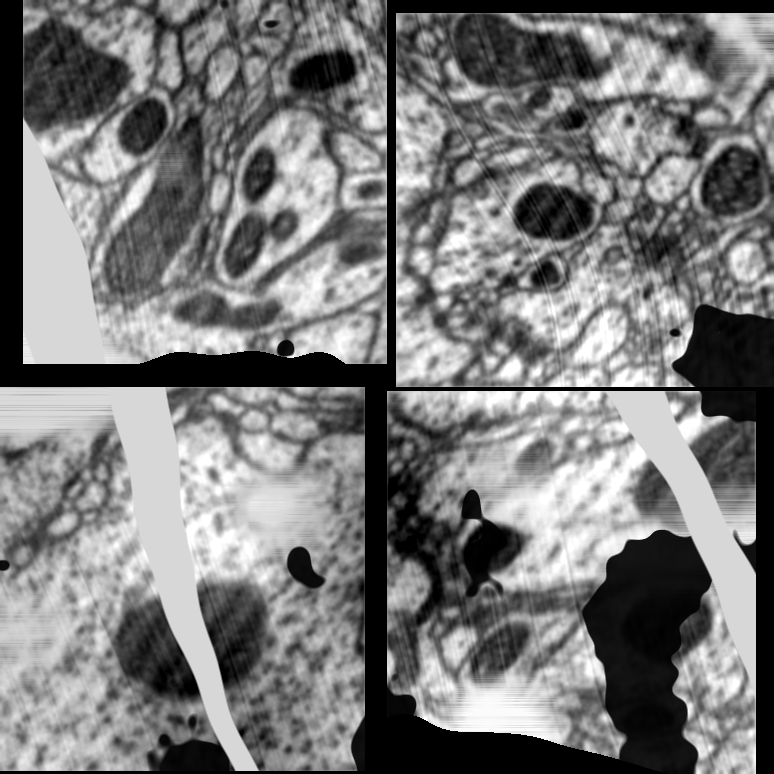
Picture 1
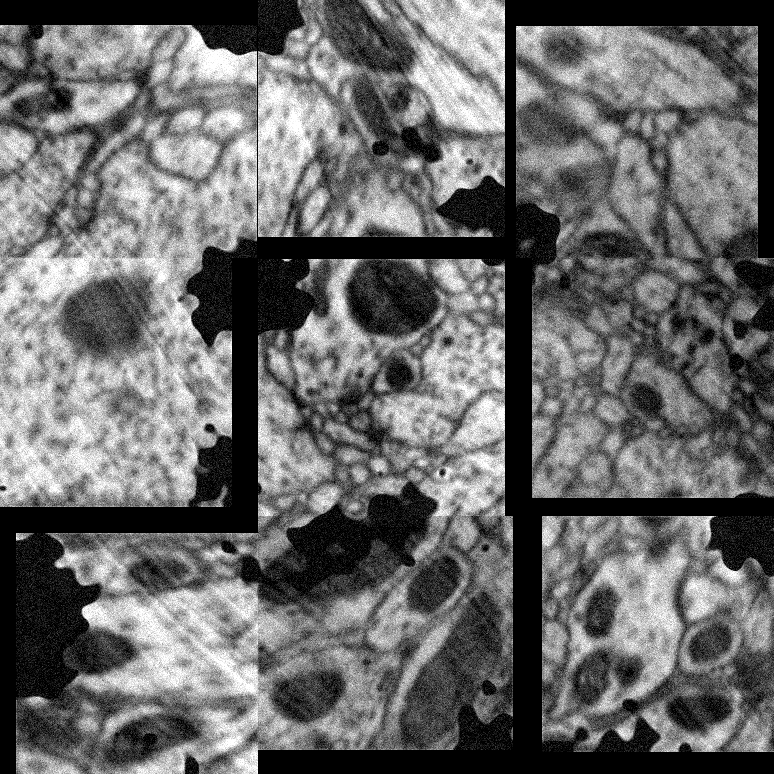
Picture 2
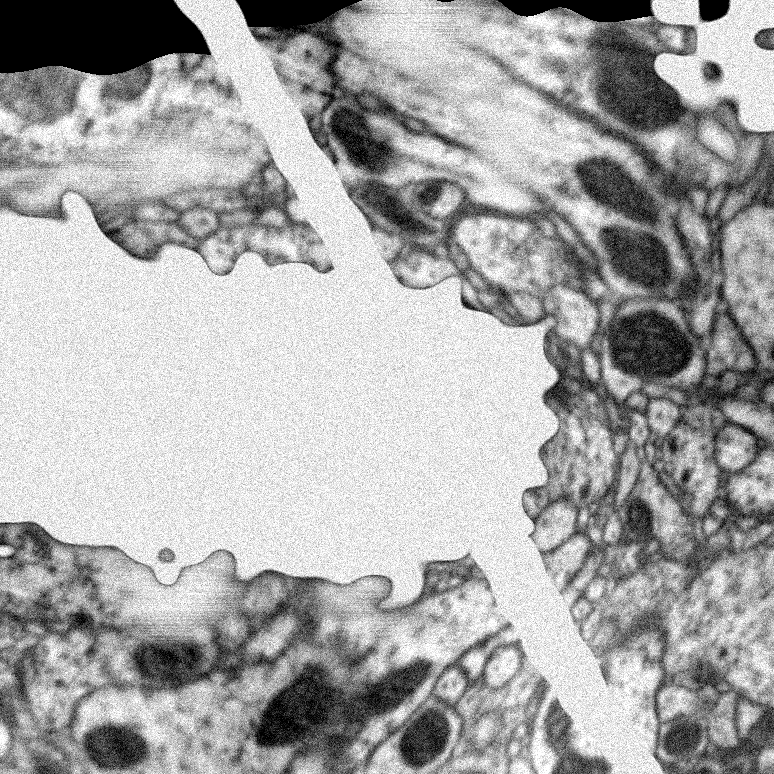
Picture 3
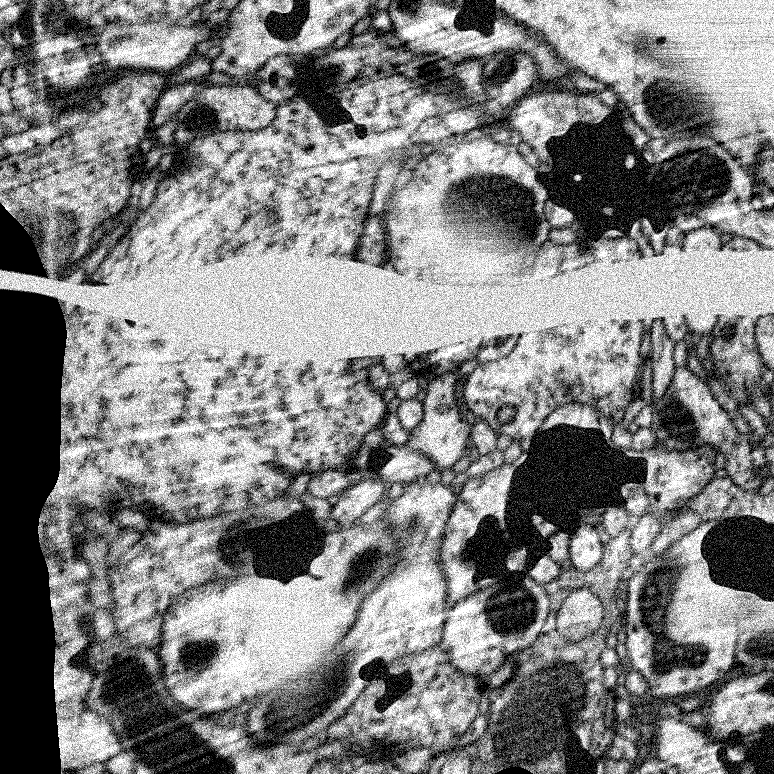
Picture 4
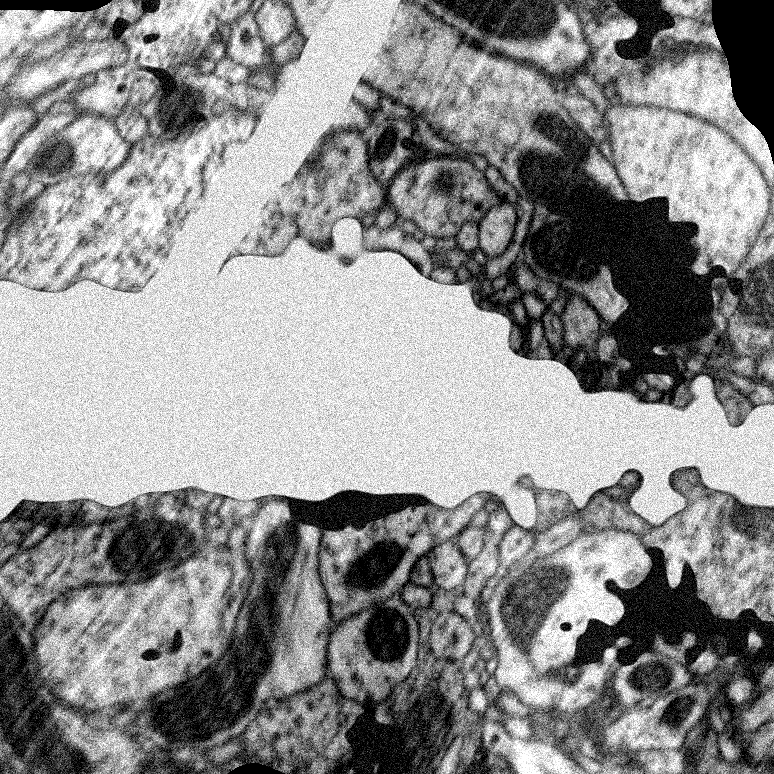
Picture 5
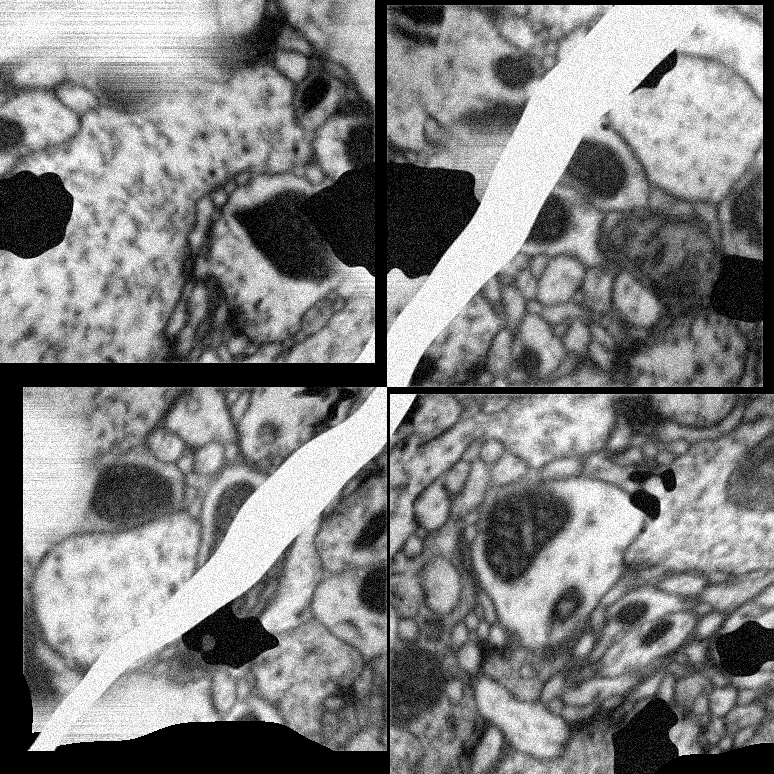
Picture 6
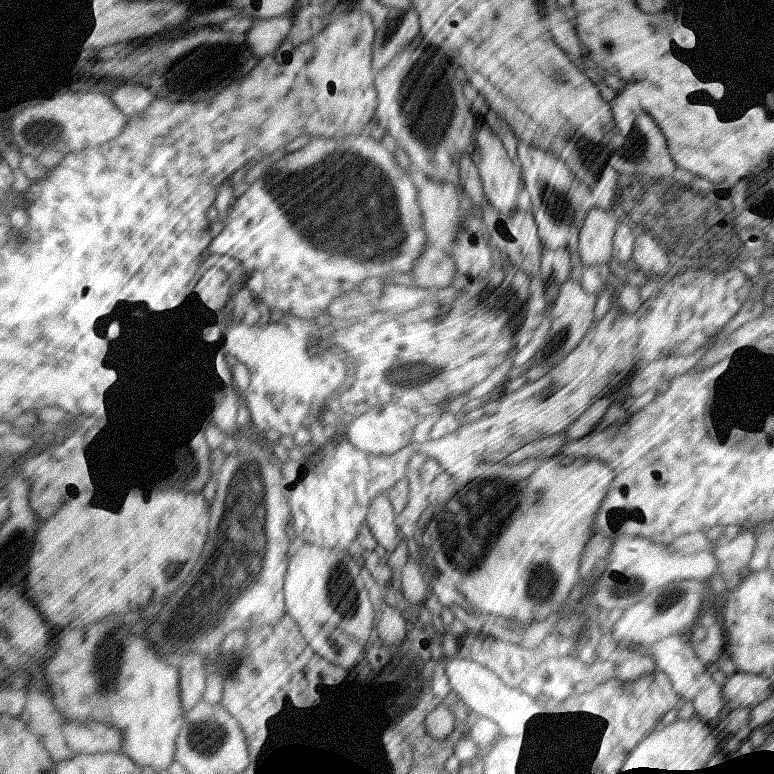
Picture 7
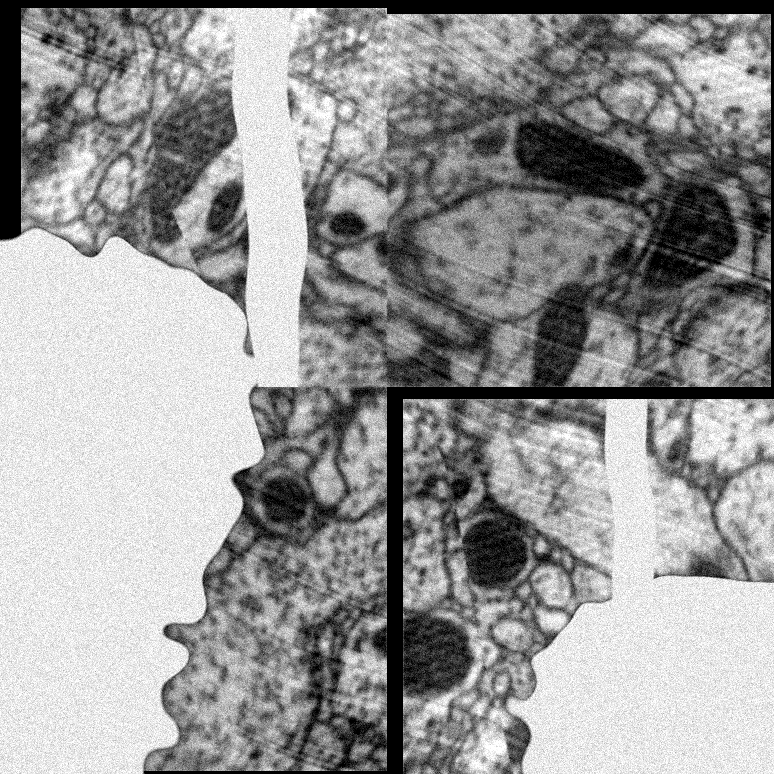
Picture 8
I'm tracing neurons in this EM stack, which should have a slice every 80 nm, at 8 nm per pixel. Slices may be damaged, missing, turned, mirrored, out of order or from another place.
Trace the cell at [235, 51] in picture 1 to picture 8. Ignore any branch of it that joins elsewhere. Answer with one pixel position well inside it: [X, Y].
[116, 188]

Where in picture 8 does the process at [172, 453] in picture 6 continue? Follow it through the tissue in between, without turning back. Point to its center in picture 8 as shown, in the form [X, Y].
[592, 117]

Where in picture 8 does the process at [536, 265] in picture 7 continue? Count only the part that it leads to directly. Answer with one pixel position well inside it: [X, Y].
[557, 623]

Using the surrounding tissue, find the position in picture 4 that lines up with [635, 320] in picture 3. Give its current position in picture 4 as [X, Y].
[677, 155]

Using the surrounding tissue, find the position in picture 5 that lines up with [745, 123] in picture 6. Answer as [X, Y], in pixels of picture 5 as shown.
[744, 201]

